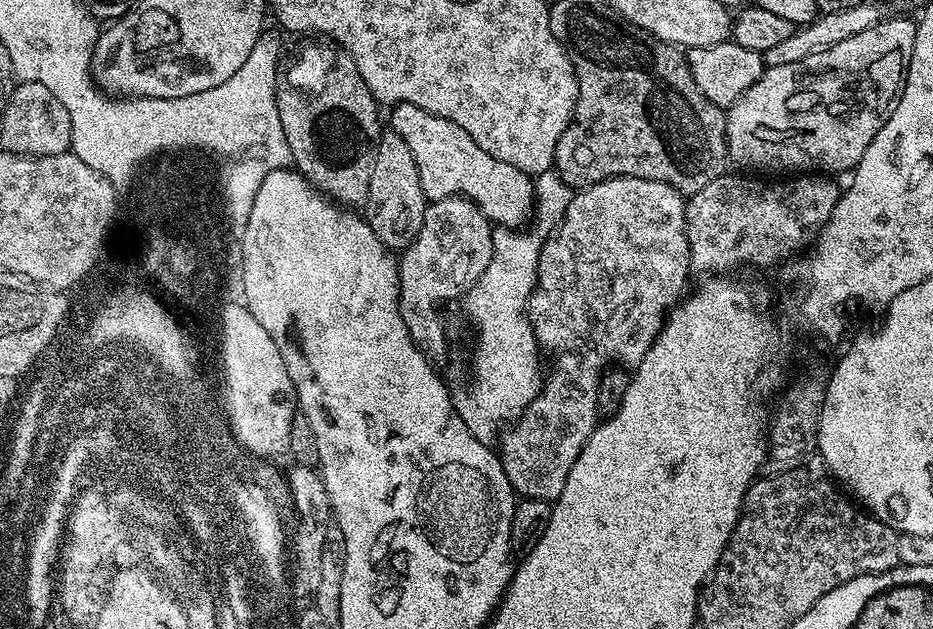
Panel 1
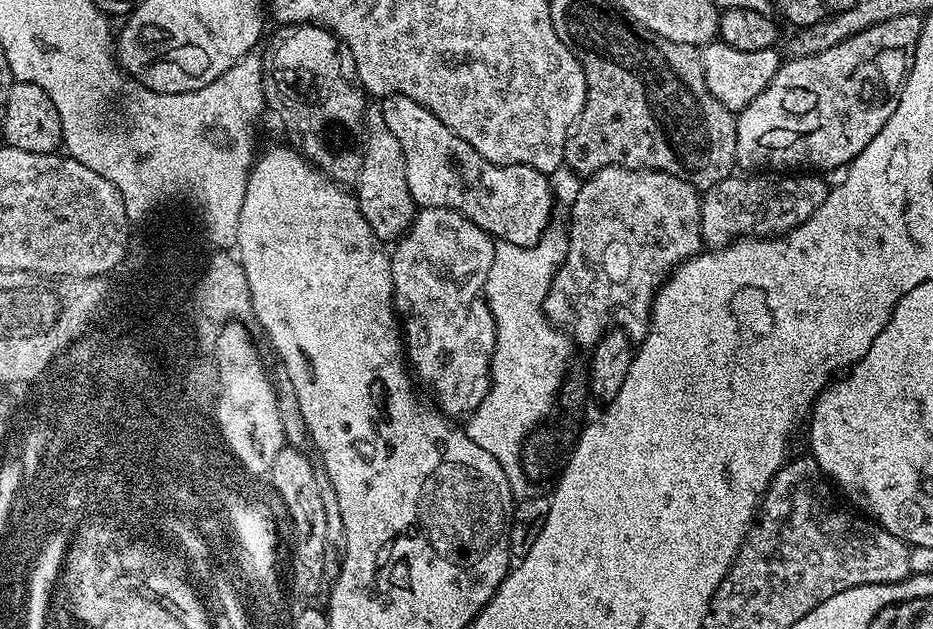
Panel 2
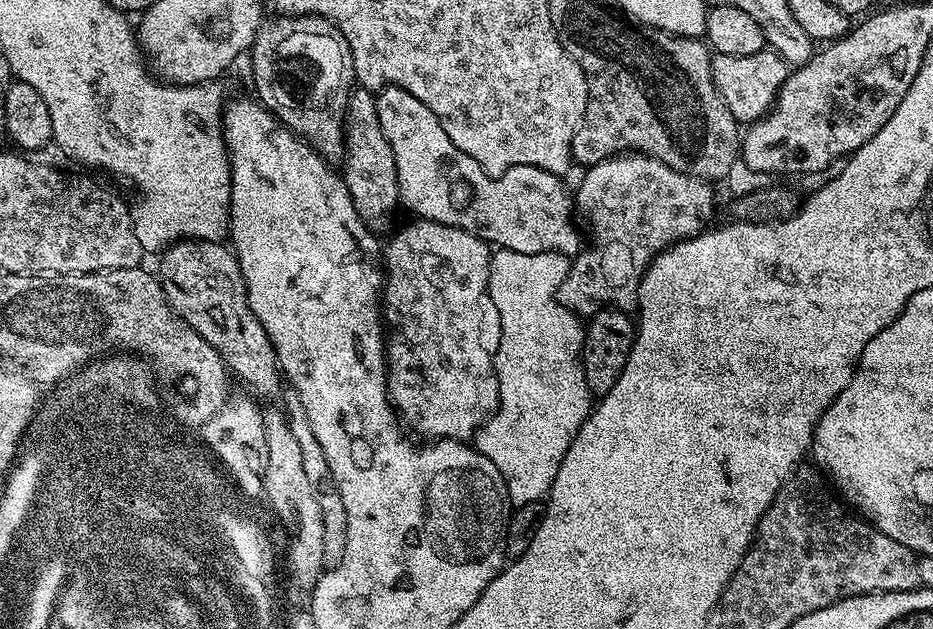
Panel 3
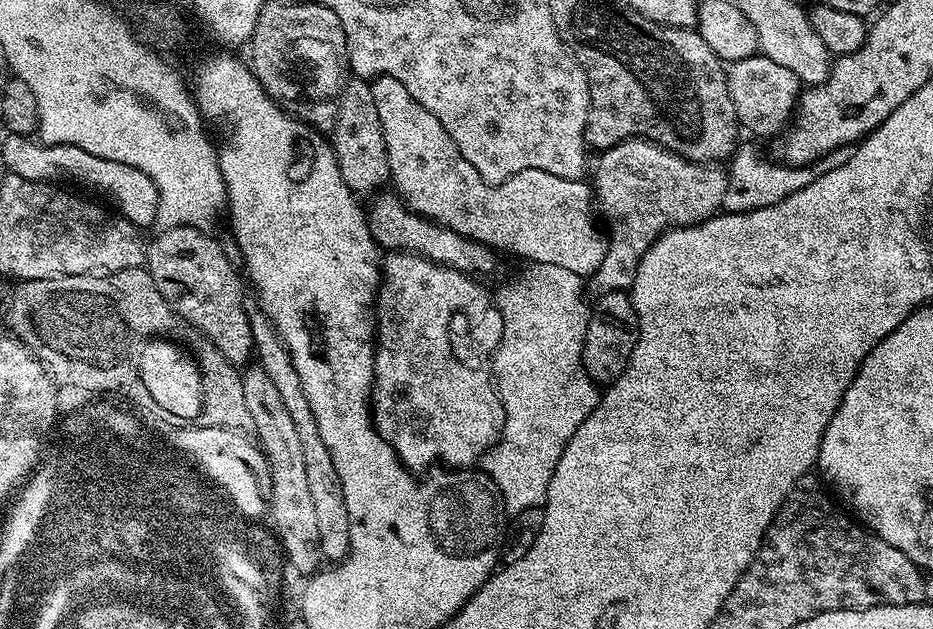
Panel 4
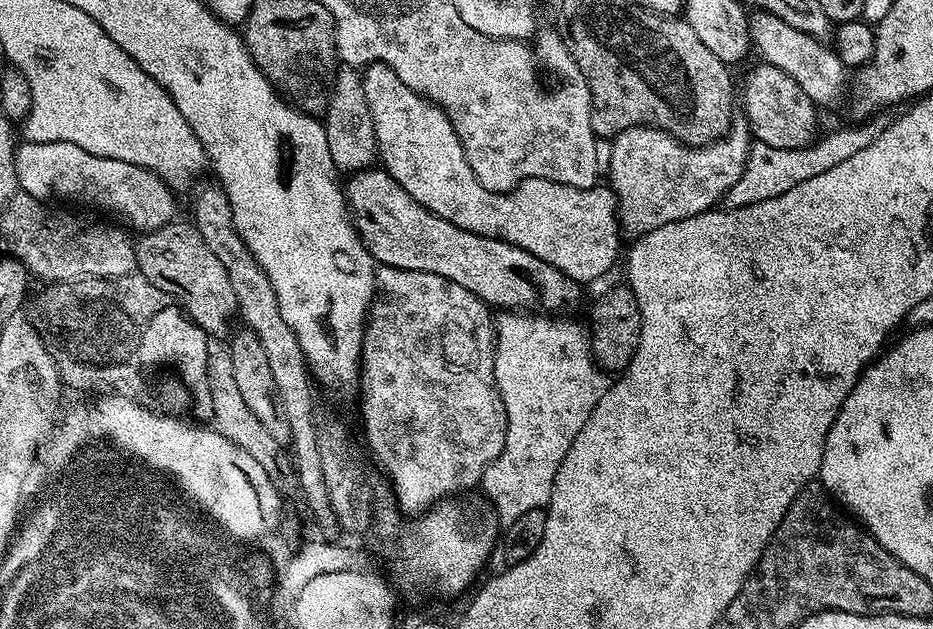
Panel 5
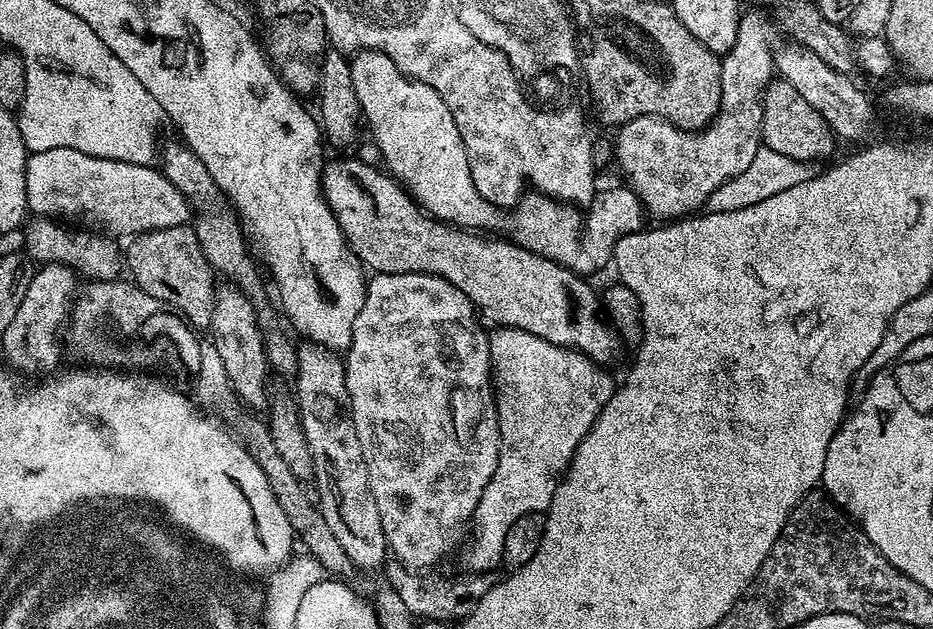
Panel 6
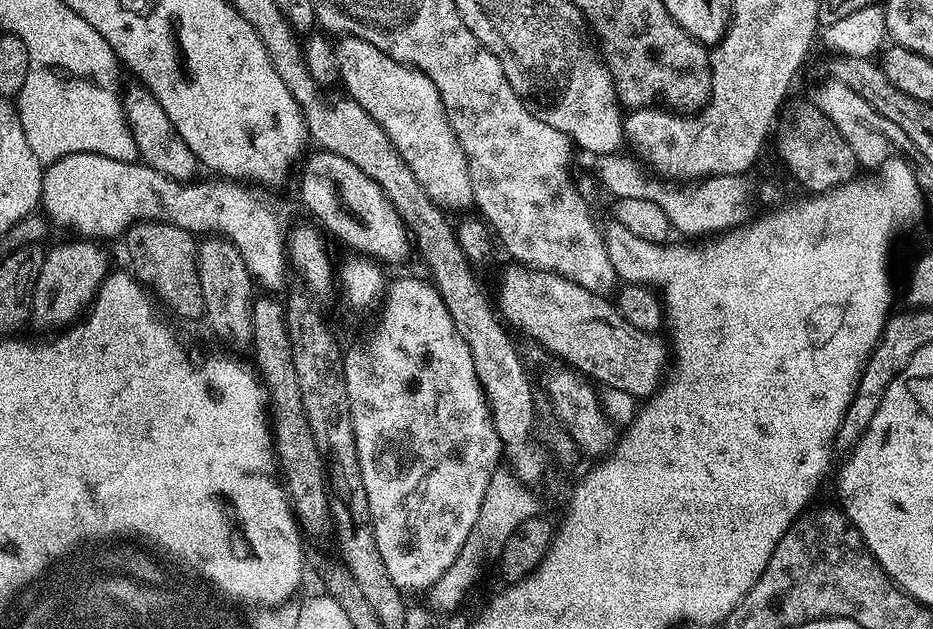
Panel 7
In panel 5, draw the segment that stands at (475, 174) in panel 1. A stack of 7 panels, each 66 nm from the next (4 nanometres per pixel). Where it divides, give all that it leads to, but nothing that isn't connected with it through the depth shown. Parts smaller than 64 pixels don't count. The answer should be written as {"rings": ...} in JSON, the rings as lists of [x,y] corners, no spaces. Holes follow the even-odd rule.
{"rings":[[[370,64],[363,69],[362,90],[366,92],[366,106],[370,106],[376,151],[383,171],[390,173],[394,182],[398,182],[398,186],[402,186],[402,190],[406,190],[414,202],[430,210],[430,214],[438,214],[438,218],[446,218],[446,222],[454,222],[454,226],[462,230],[510,242],[534,254],[534,258],[542,258],[542,262],[554,266],[563,276],[570,277],[580,286],[602,279],[615,266],[622,229],[616,196],[611,188],[575,188],[550,182],[546,178],[526,178],[509,192],[491,192],[482,186],[482,182],[478,182],[478,178],[474,178],[474,170],[470,170],[470,162],[466,162],[458,134],[454,134],[454,126],[450,126],[444,111],[436,104],[431,104],[425,96],[410,90],[410,86],[406,86],[406,82],[402,82],[402,78],[390,70],[390,66]]]}

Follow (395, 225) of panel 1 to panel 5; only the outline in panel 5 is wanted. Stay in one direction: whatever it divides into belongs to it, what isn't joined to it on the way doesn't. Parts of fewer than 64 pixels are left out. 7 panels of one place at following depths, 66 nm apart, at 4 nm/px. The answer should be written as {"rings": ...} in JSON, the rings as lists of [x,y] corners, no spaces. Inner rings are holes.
{"rings":[[[337,67],[328,93],[328,106],[322,116],[326,130],[326,146],[330,146],[330,158],[337,173],[355,174],[377,163],[374,122],[370,118],[370,106],[366,106],[366,92],[362,90],[362,75],[357,69]]]}

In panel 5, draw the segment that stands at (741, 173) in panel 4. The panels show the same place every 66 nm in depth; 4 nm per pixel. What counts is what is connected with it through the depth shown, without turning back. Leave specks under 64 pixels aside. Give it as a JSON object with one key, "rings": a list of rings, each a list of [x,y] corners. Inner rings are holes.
{"rings":[[[884,114],[870,116],[857,123],[860,124],[857,128],[840,128],[837,132],[830,133],[828,140],[817,139],[807,148],[779,148],[754,142],[748,151],[742,178],[738,178],[734,186],[730,186],[726,197],[727,207],[741,208],[754,202],[766,202],[766,198],[778,198],[786,194],[786,190],[798,186],[798,182],[806,182],[806,178],[818,178],[818,174],[823,174],[833,166],[842,166],[842,162],[854,158],[854,154],[866,150],[866,146],[870,146],[889,123],[889,117],[884,117]]]}

